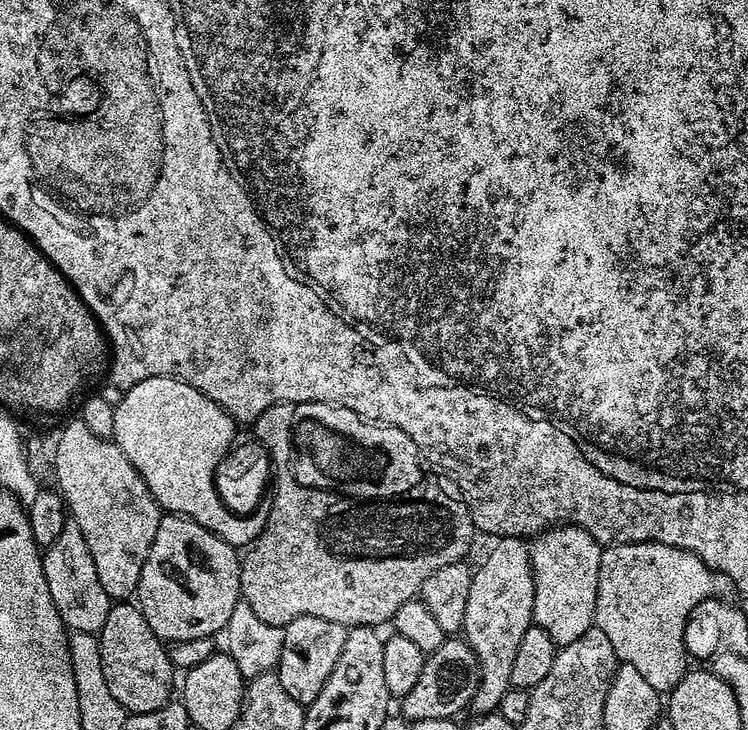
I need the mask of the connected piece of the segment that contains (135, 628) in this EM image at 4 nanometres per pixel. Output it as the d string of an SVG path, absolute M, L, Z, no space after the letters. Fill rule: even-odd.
M115 603L100 628L97 640L106 686L110 694L122 703L125 713L150 713L169 703L176 669L170 662L165 643L154 634L135 603Z

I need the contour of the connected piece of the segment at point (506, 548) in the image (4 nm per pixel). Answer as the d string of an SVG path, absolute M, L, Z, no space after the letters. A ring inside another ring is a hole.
M502 536L493 544L496 545L485 554L484 561L475 565L462 629L463 639L467 640L480 663L478 690L474 690L470 705L476 714L499 709L502 698L512 687L510 670L513 669L522 634L534 624L532 611L536 575L532 573L529 545L519 536Z

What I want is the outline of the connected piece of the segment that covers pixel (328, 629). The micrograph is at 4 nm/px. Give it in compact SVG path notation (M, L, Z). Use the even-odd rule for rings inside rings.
M303 616L294 618L294 622L284 625L283 630L284 641L278 665L282 690L286 690L294 702L307 706L318 698L318 690L326 686L330 670L334 670L334 662L338 662L338 654L342 654L342 642L346 642L348 628L326 618Z

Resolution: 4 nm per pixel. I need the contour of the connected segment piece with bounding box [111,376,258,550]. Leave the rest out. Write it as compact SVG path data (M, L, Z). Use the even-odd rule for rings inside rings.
M173 376L146 378L121 396L114 404L111 439L130 458L161 509L206 526L237 550L251 544L258 531L257 521L255 524L247 515L231 512L220 500L214 482L216 467L236 440L237 421L206 394Z

